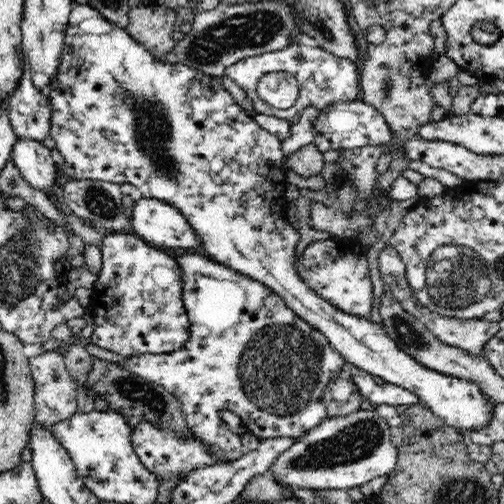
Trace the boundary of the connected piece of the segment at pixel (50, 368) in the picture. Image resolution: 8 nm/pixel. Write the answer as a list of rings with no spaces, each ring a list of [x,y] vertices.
[[[46,351],[40,355],[29,358],[29,366],[35,381],[35,422],[44,426],[53,426],[77,413],[76,392],[78,381],[72,379],[65,365],[63,351]]]

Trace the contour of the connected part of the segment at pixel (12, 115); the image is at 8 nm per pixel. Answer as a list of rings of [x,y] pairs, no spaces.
[[[29,70],[23,72],[18,87],[7,100],[8,118],[18,138],[43,141],[51,131],[49,98],[32,83]]]

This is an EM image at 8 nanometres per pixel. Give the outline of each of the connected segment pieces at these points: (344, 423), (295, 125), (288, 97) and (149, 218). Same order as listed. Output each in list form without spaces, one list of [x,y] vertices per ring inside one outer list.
[[[357,410],[343,417],[326,417],[318,426],[311,428],[298,442],[294,442],[269,468],[269,474],[284,487],[326,490],[328,488],[359,487],[376,478],[387,475],[397,463],[398,447],[390,439],[389,424],[376,412]]]
[[[307,106],[300,112],[298,118],[292,122],[290,136],[281,141],[282,160],[284,162],[289,154],[313,142],[314,127],[312,126],[312,121],[318,116],[318,113],[319,110],[316,107]]]
[[[267,72],[257,82],[258,96],[280,110],[295,106],[299,98],[299,83],[289,72]]]
[[[140,198],[134,202],[134,214],[131,219],[132,233],[143,239],[150,246],[161,248],[167,252],[202,252],[200,238],[196,237],[194,228],[188,224],[186,218],[178,208],[163,201],[152,198]]]

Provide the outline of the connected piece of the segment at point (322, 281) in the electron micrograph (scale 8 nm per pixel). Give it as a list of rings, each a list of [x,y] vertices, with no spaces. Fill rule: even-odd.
[[[332,238],[310,244],[297,260],[300,278],[328,304],[348,315],[369,318],[374,296],[370,281],[370,266],[366,261],[368,250],[354,238]]]

